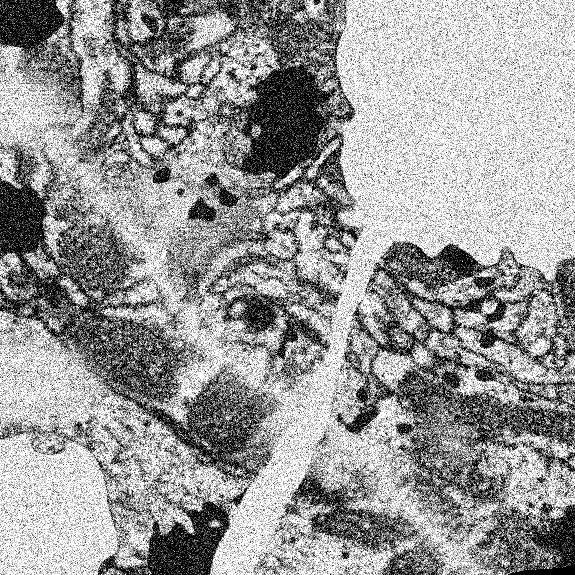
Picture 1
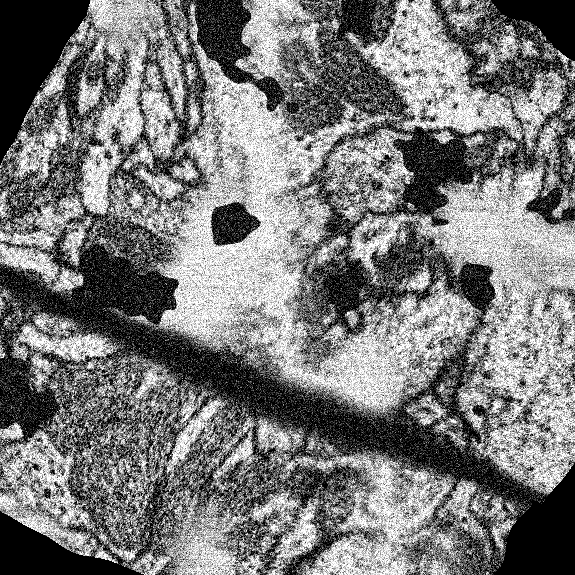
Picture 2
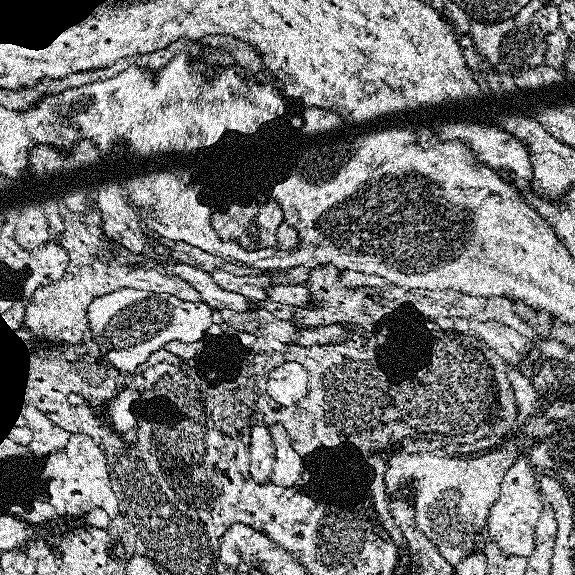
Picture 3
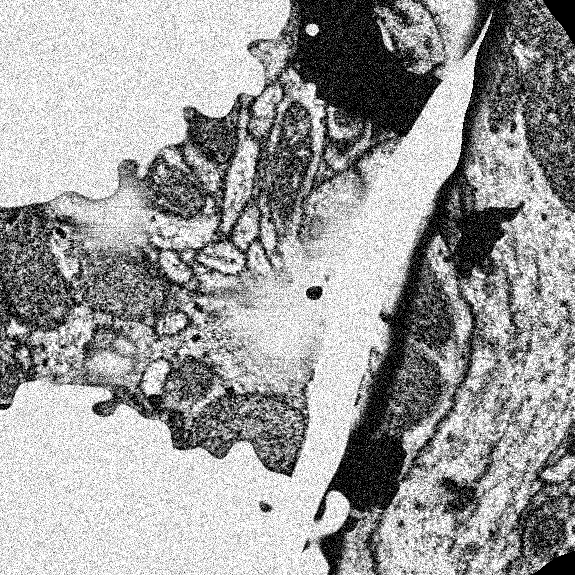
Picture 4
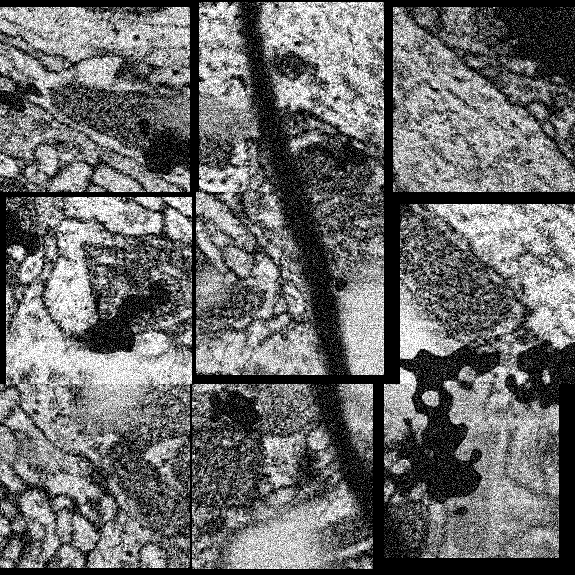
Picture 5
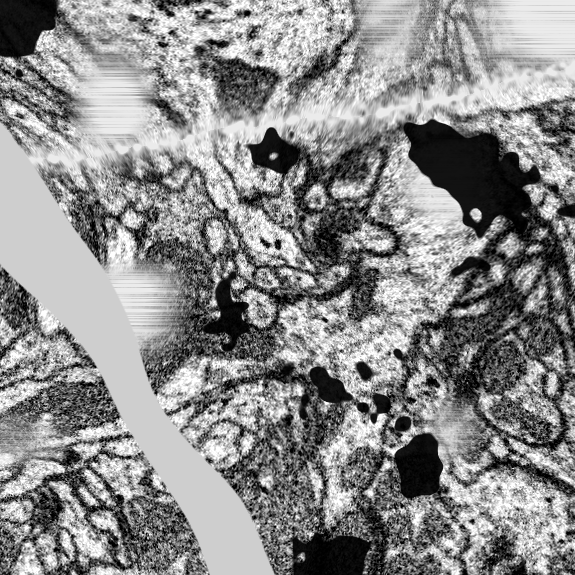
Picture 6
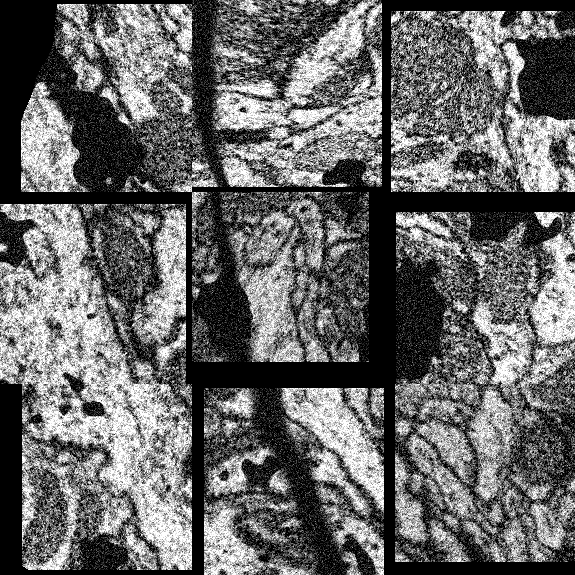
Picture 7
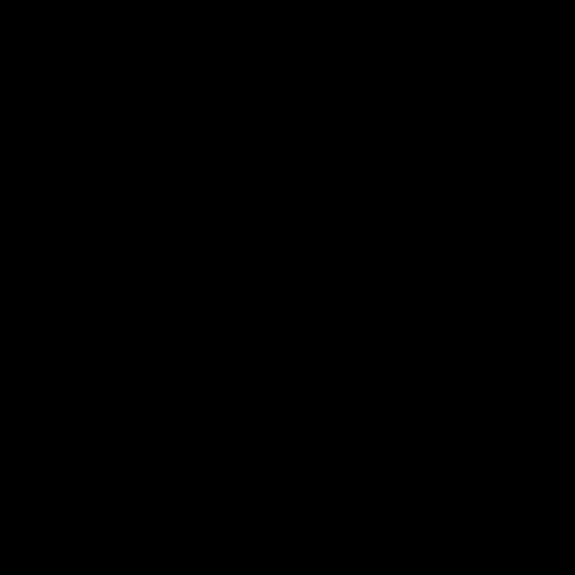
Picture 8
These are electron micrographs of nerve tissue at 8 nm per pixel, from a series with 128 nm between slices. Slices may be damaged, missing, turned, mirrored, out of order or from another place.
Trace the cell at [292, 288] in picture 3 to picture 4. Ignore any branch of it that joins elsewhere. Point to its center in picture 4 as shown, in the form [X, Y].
[260, 266]

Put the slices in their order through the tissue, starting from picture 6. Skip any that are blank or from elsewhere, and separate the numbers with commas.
6, 2, 7, 1, 5, 4, 3

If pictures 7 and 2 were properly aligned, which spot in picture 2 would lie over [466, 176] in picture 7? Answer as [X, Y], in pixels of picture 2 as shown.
[78, 336]

